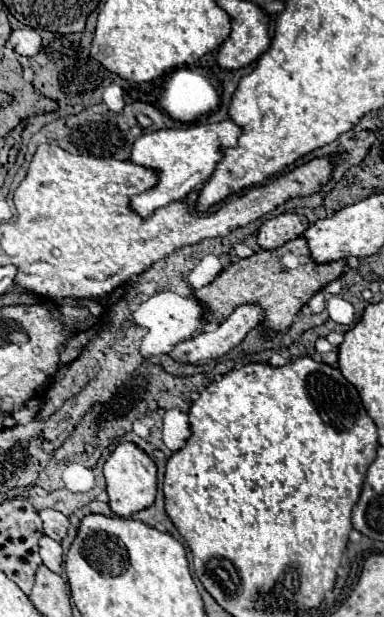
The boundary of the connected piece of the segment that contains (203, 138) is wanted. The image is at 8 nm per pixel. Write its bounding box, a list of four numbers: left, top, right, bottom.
[128,119,242,219]

